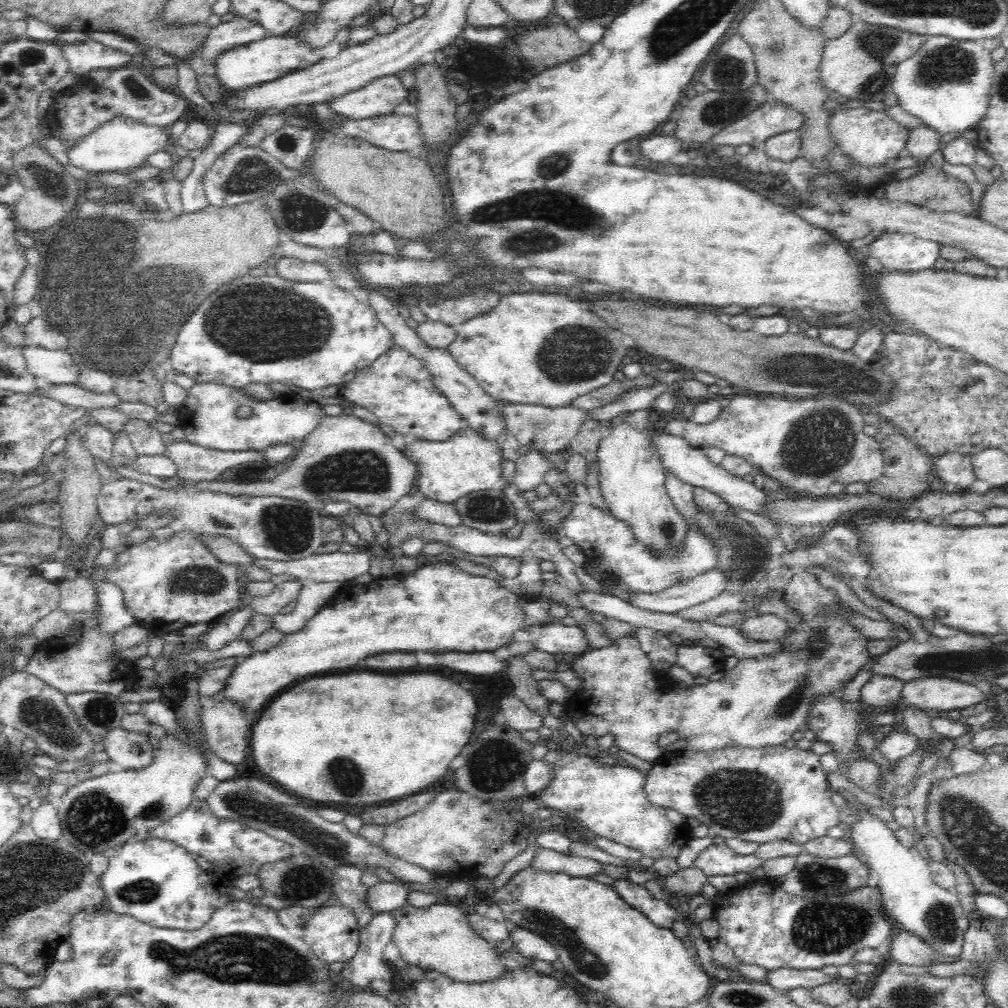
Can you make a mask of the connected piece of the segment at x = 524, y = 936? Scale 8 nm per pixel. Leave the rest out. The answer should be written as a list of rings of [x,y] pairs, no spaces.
[[[510,925],[508,936],[523,957],[544,960],[544,962],[557,965],[556,950],[545,938],[530,932],[527,928],[515,925]]]

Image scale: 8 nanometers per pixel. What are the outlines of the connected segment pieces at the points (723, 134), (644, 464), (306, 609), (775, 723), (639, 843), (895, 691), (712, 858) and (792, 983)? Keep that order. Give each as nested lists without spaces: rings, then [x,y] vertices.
[[[774,99],[754,109],[747,117],[741,118],[714,134],[708,144],[737,147],[742,144],[758,146],[771,136],[788,131],[798,131],[805,121],[801,112]]]
[[[646,410],[630,413],[623,425],[605,430],[597,450],[601,493],[608,511],[630,527],[634,540],[658,557],[672,558],[685,549],[688,525],[678,513],[666,488],[666,473],[658,455],[650,449],[650,427]]]
[[[303,581],[294,609],[290,613],[273,616],[272,627],[285,635],[302,629],[320,608],[326,605],[343,587],[342,581],[318,583]]]
[[[801,571],[800,573],[794,573],[793,577],[790,579],[790,582],[788,583],[788,586],[784,588],[783,590],[783,600],[785,600],[785,603],[790,607],[796,610],[800,615],[802,615],[802,619],[804,619],[803,623],[800,623],[798,626],[792,626],[793,629],[791,630],[791,633],[784,637],[781,641],[783,644],[783,651],[780,654],[777,655],[770,655],[767,657],[762,657],[761,659],[757,658],[745,658],[745,659],[739,659],[737,661],[731,662],[727,668],[724,670],[724,674],[720,680],[717,681],[708,681],[706,684],[702,685],[690,685],[690,686],[684,686],[684,687],[678,687],[675,686],[674,683],[671,684],[659,684],[659,674],[654,670],[652,665],[650,664],[648,657],[644,655],[644,653],[641,652],[641,648],[639,647],[638,639],[633,635],[624,636],[622,638],[619,638],[618,640],[615,640],[612,644],[609,644],[608,646],[604,646],[602,648],[598,649],[589,649],[585,653],[582,653],[579,655],[576,659],[572,660],[571,669],[574,674],[578,675],[578,678],[580,678],[580,681],[582,681],[582,686],[580,686],[580,690],[572,693],[569,695],[568,700],[565,703],[565,716],[568,716],[568,720],[573,722],[574,726],[582,733],[583,736],[594,736],[596,738],[604,736],[605,734],[610,733],[612,737],[614,737],[614,751],[615,750],[624,750],[624,752],[630,752],[630,754],[634,754],[634,756],[638,756],[638,758],[642,758],[642,760],[647,760],[648,762],[654,763],[661,755],[662,750],[660,750],[660,747],[658,747],[658,743],[656,743],[656,740],[658,740],[659,737],[662,737],[664,735],[667,735],[668,733],[674,732],[676,733],[677,739],[682,739],[686,741],[686,746],[684,747],[684,751],[692,751],[694,753],[711,753],[712,751],[721,751],[722,749],[728,748],[728,747],[744,747],[746,749],[765,749],[768,747],[777,747],[784,742],[788,742],[788,740],[792,739],[792,735],[798,731],[798,728],[801,724],[803,724],[806,720],[806,714],[808,714],[808,710],[810,708],[810,704],[812,704],[812,698],[816,696],[816,694],[832,694],[838,688],[838,684],[842,682],[842,680],[846,680],[846,678],[853,678],[855,674],[858,674],[858,671],[868,662],[868,660],[871,658],[871,656],[868,654],[868,651],[866,651],[866,641],[867,638],[865,636],[862,636],[852,625],[848,624],[848,622],[845,622],[841,616],[834,616],[834,618],[831,618],[831,616],[821,616],[818,611],[818,606],[828,606],[828,604],[834,604],[834,595],[830,593],[829,590],[826,590],[825,587],[820,585],[818,582],[818,579],[814,576],[814,573],[809,573],[808,571]]]
[[[574,751],[561,753],[559,759],[551,767],[552,780],[536,797],[541,806],[546,809],[565,812],[572,819],[576,818],[582,827],[592,832],[597,838],[606,838],[612,840],[612,842],[618,842],[618,844],[622,844],[631,850],[640,852],[642,856],[655,859],[678,858],[690,832],[687,818],[683,818],[678,812],[653,806],[648,801],[645,791],[647,777],[645,773],[625,763],[606,766],[596,758],[582,754],[578,756]]]
[[[873,673],[862,687],[860,699],[870,706],[886,706],[898,701],[903,686],[904,681],[895,676]]]
[[[717,840],[698,854],[695,865],[702,874],[726,876],[740,872],[752,873],[760,866],[760,861],[755,854],[735,854],[724,842]]]
[[[781,968],[767,971],[766,983],[772,985],[777,991],[788,992],[796,988],[811,989],[826,983],[840,981],[840,976],[828,976],[820,970],[792,970]]]

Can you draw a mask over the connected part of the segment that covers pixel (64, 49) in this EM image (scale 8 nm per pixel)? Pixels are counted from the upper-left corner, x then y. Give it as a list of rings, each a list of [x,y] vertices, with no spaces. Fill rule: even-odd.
[[[97,38],[80,43],[60,44],[58,42],[58,49],[68,62],[69,72],[79,77],[86,75],[88,70],[96,70],[96,68],[123,67],[126,62],[130,62],[131,58],[129,54],[104,46]]]

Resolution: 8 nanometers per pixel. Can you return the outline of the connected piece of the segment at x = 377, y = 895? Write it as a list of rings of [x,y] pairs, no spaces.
[[[379,882],[366,892],[366,905],[372,909],[374,916],[393,913],[402,908],[408,898],[408,888],[396,882]]]

